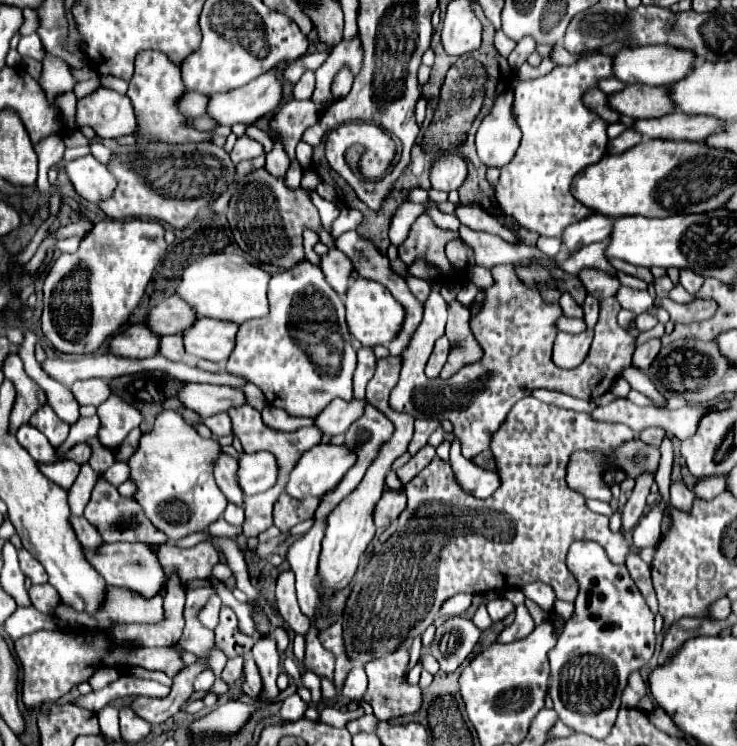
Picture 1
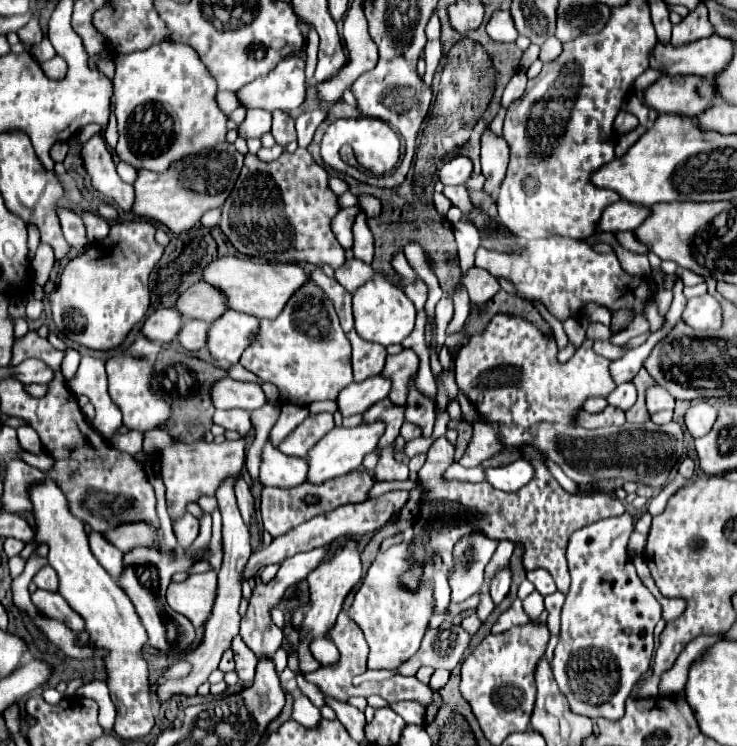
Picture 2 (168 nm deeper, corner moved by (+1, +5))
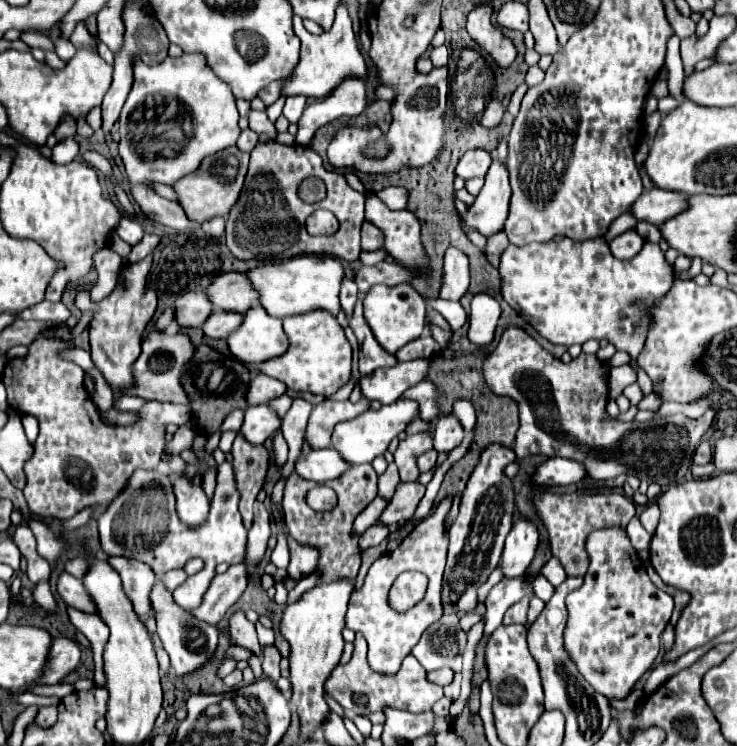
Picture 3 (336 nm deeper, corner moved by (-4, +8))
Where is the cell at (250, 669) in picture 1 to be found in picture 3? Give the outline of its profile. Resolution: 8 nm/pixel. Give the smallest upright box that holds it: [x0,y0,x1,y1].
[230,612,262,656]

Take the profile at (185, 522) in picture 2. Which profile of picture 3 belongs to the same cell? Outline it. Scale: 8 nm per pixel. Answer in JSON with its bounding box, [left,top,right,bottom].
[174,478,208,528]

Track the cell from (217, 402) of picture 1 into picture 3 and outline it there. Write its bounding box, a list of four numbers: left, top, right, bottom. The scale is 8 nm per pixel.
[248,374,286,406]

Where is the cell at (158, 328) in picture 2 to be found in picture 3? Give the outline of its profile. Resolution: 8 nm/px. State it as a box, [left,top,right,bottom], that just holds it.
[174,292,212,328]

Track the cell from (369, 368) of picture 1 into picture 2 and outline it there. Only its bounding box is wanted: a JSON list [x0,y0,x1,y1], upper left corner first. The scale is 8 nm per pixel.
[347,329,387,381]

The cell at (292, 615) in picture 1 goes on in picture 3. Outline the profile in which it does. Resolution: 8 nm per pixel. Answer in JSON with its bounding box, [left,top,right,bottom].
[324,634,444,716]

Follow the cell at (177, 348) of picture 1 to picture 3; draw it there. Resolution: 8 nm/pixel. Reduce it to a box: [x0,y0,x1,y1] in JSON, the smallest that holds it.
[202,310,242,338]

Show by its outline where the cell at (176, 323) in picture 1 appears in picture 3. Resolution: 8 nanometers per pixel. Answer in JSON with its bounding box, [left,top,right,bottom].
[204,272,258,314]

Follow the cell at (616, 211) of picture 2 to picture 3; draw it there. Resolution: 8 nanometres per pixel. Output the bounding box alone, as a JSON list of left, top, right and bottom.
[630,190,686,224]

